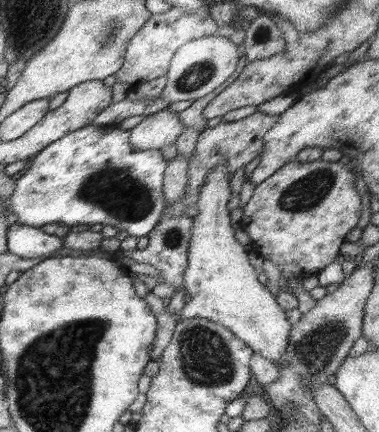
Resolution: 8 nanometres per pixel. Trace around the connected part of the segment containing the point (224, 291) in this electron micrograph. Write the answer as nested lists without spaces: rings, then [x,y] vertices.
[[[224,160],[205,177],[203,188],[197,201],[199,213],[193,217],[192,243],[188,248],[188,266],[184,272],[185,292],[191,296],[191,301],[180,310],[180,319],[207,318],[211,322],[221,323],[228,327],[237,338],[244,339],[257,355],[266,359],[274,360],[277,366],[284,361],[284,354],[287,352],[288,342],[291,338],[291,323],[285,318],[285,312],[277,306],[273,294],[257,280],[255,268],[247,260],[245,248],[237,242],[235,230],[229,222],[227,202],[229,202],[229,170]]]

